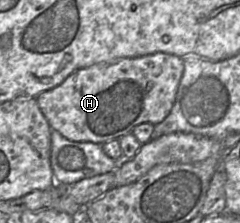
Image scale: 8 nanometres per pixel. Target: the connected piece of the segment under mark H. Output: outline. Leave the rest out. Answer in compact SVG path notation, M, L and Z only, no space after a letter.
M157 52L140 57L123 58L79 69L60 85L42 92L35 99L51 130L58 131L71 141L101 145L132 133L139 124L148 122L156 125L162 122L174 105L183 72L183 59L174 54Z

